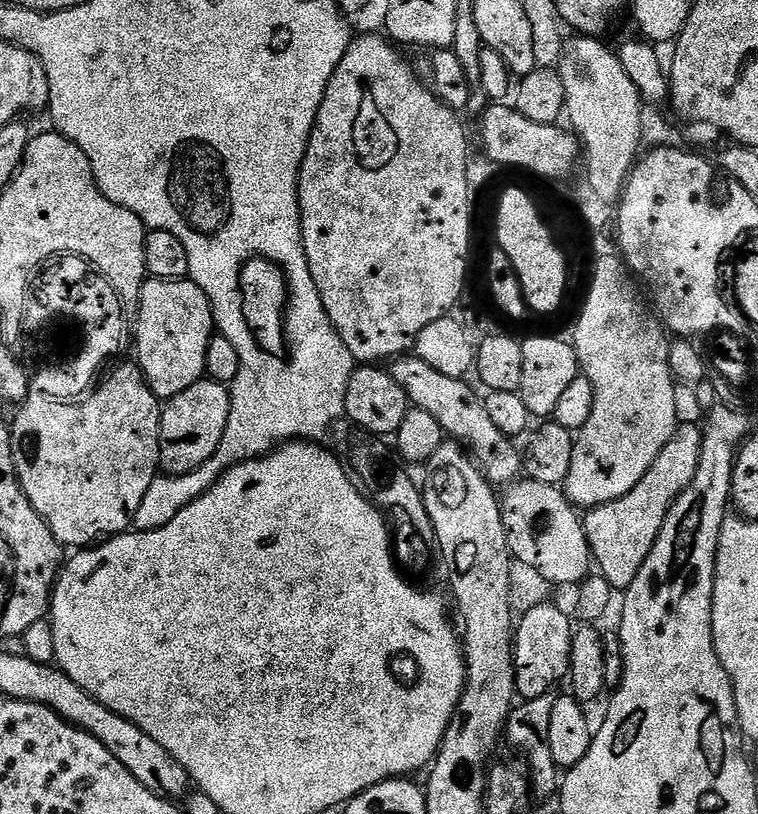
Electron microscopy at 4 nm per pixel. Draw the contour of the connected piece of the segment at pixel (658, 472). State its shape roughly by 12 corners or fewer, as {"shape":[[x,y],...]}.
{"shape":[[680,424],[638,486],[587,509],[594,564],[614,590],[638,578],[703,441]]}

